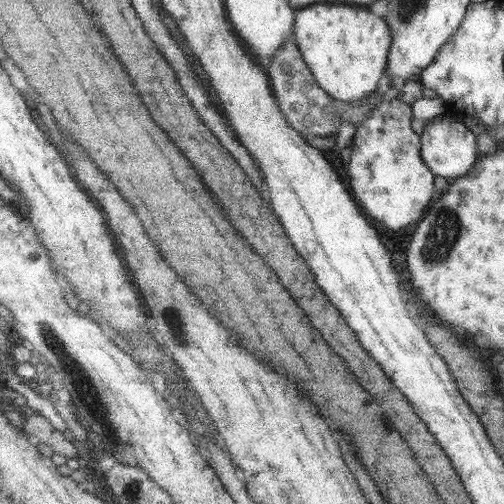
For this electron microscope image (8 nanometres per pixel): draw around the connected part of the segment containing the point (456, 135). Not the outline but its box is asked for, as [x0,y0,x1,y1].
[421,115,479,182]

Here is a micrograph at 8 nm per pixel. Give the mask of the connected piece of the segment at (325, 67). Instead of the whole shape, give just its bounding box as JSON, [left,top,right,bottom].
[295,3,393,104]

